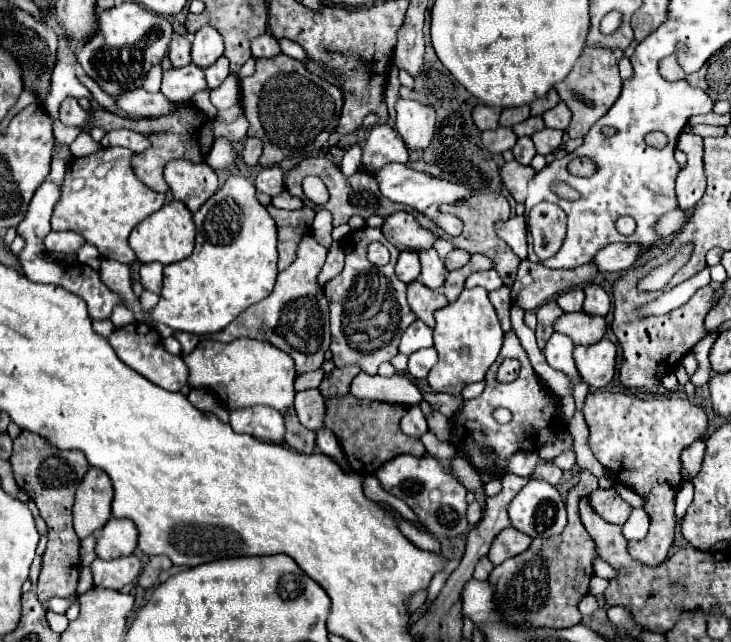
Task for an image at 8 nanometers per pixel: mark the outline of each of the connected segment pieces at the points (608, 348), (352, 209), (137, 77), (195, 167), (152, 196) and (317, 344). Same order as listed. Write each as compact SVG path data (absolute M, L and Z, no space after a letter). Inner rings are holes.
M606 337L594 345L578 345L574 349L574 361L590 389L602 389L614 377L616 345Z
M310 157L310 159L300 161L300 167L292 167L292 169L286 173L284 185L286 185L286 191L288 191L288 193L292 193L294 197L300 197L304 204L313 208L315 212L321 210L322 206L314 205L304 197L304 193L302 193L302 179L304 179L306 175L316 175L316 177L320 177L320 179L326 183L326 187L328 187L328 191L330 191L328 211L332 213L332 219L334 219L332 225L334 225L334 227L348 223L348 219L350 219L352 215L360 215L360 217L364 217L364 219L368 219L370 215L388 217L388 215L392 215L392 213L396 213L396 211L402 211L402 207L404 207L404 205L398 205L398 203L386 199L386 197L380 193L378 181L376 181L368 171L364 173L364 171L360 169L360 171L356 171L354 175L346 177L346 175L334 165L334 161L330 161L330 159L326 159L326 157Z
M122 1L112 9L98 11L96 23L98 27L94 35L76 47L76 59L84 73L92 77L108 95L142 87L150 67L156 65L168 49L172 25L162 15L150 13L134 1Z
M170 161L164 169L164 179L174 199L182 201L192 213L196 213L218 189L218 177L206 163Z
M122 147L100 149L88 157L74 159L62 183L62 199L54 207L52 215L52 231L74 231L82 235L88 243L92 243L98 253L106 259L116 259L120 263L130 265L130 259L136 259L134 251L128 245L130 231L148 215L158 211L164 205L164 195L148 189L142 181L134 175L130 167L132 151ZM118 149L118 151L116 151ZM100 161L110 161L112 167L104 177L96 177L94 169ZM74 179L84 179L84 187L74 191Z
M306 235L298 245L296 261L278 273L274 291L262 299L258 305L252 305L228 327L214 333L214 341L230 343L240 337L250 337L258 341L270 341L274 347L288 353L296 363L296 375L316 371L324 363L324 353L330 345L330 321L328 321L328 301L316 285L316 277L322 271L326 259L326 249L316 243L312 235Z

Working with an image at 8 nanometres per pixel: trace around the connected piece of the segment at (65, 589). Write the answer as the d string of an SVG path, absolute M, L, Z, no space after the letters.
M22 431L14 439L10 465L14 469L18 487L28 493L30 499L34 499L40 509L40 517L48 525L48 547L42 555L42 571L38 577L36 595L40 601L50 601L52 597L72 597L76 593L80 573L80 539L72 529L72 503L76 487L90 465L80 451L58 451L30 431Z

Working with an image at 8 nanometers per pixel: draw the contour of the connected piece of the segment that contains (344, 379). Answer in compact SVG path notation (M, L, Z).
M348 365L342 369L334 369L330 375L324 375L322 383L320 383L320 393L324 397L340 397L348 393L348 387L352 383L352 379L360 373L358 365Z

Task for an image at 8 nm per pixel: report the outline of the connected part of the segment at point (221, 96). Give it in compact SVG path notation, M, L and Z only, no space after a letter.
M228 75L220 87L210 91L210 99L212 99L212 105L216 109L228 109L234 103L238 103L238 99L240 99L240 81L238 81L238 77Z

